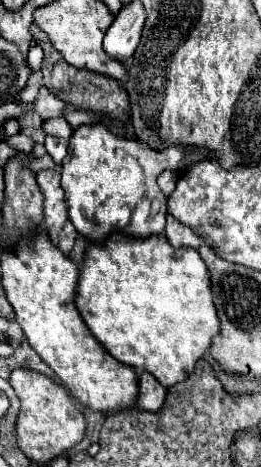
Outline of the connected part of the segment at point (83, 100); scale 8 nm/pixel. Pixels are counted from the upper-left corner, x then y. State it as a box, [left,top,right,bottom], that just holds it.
[31,25,129,123]

